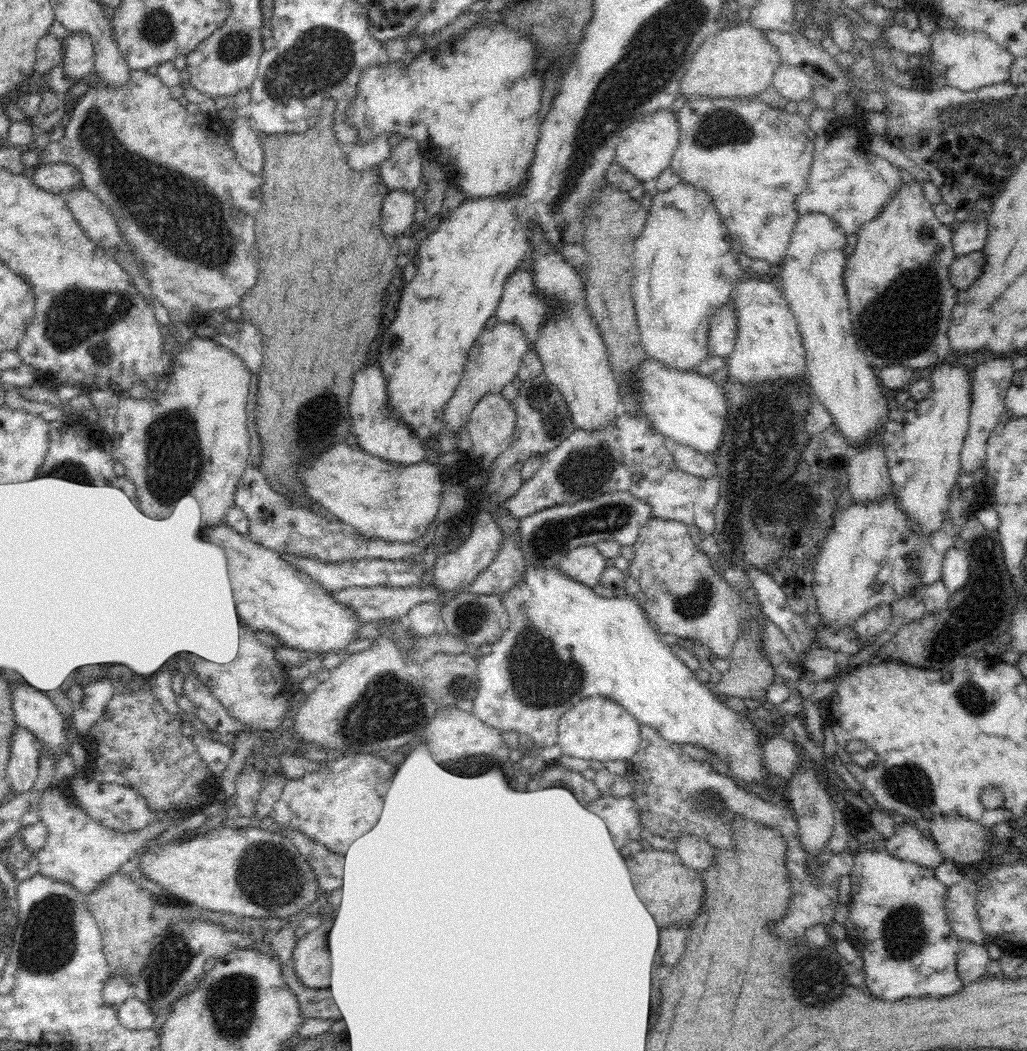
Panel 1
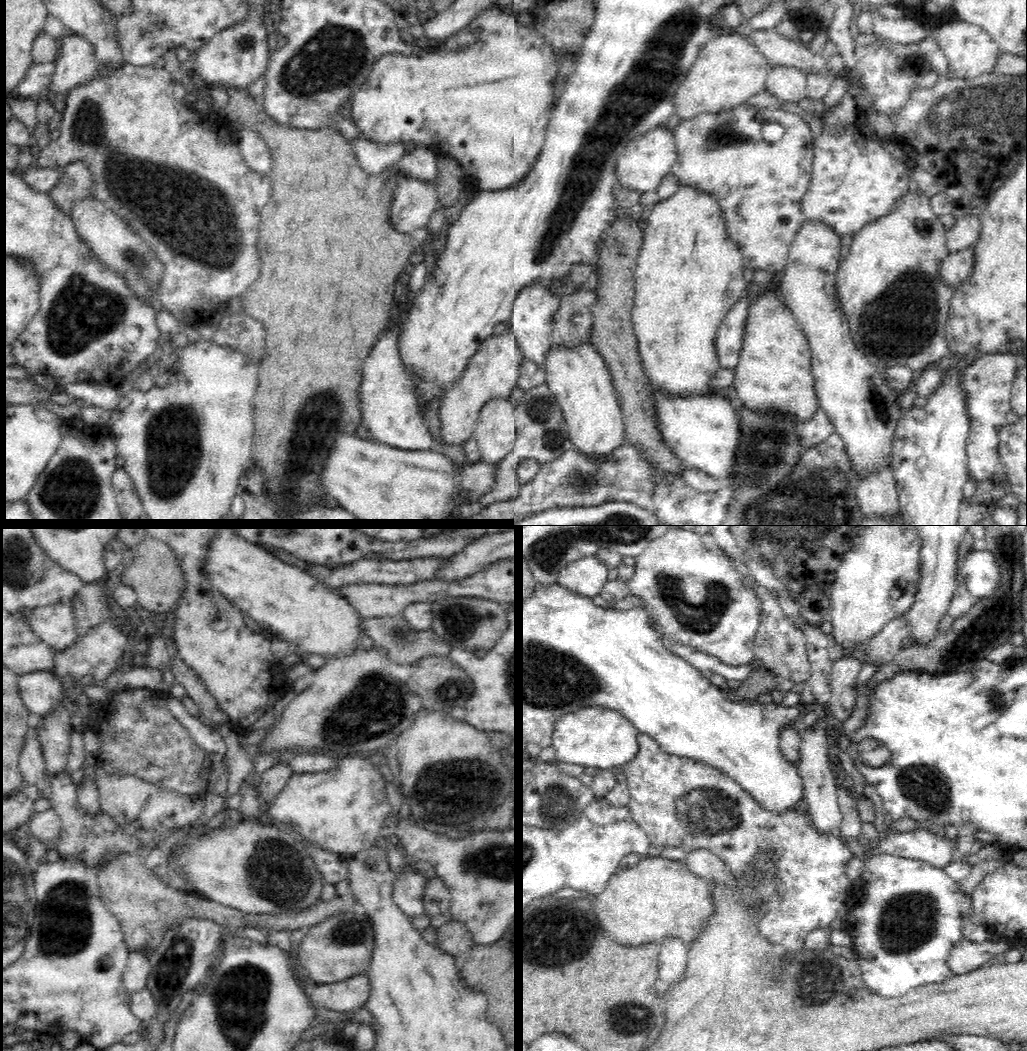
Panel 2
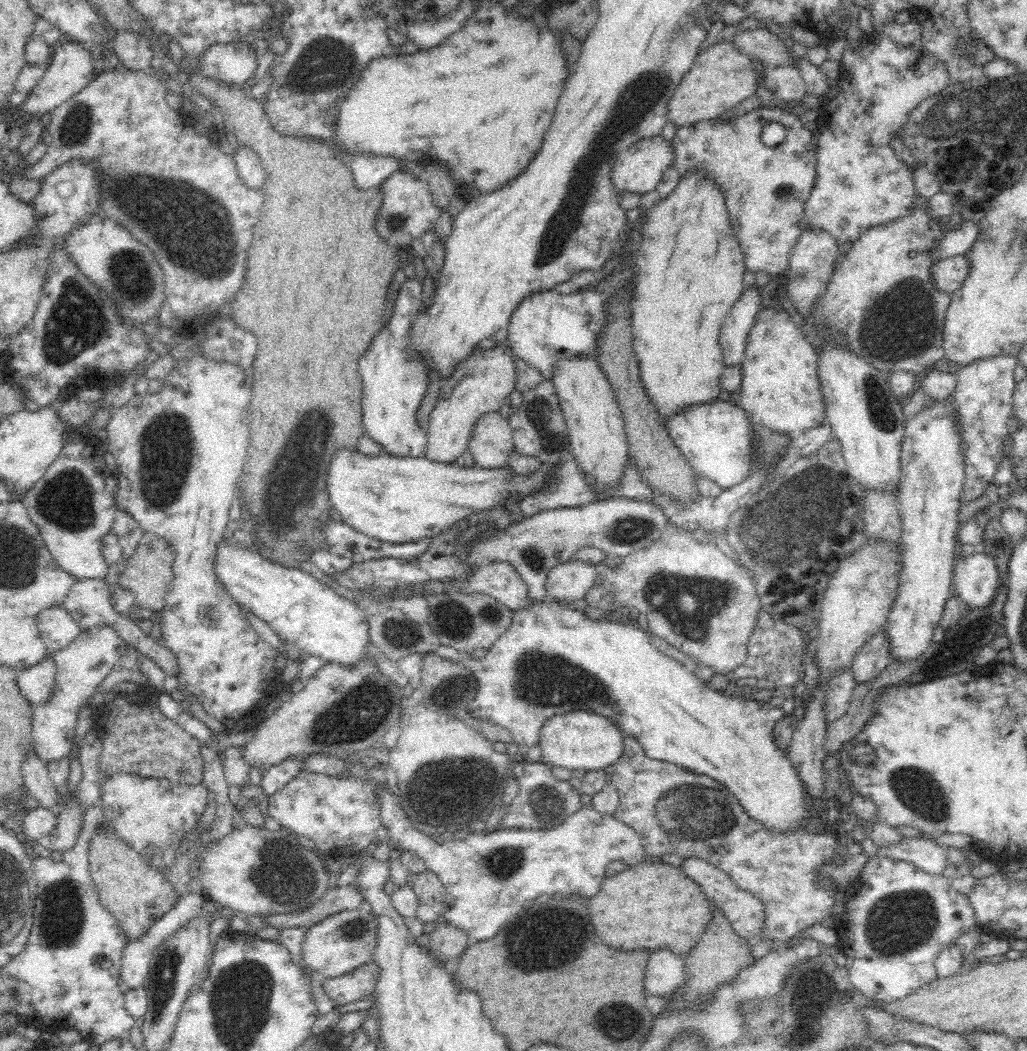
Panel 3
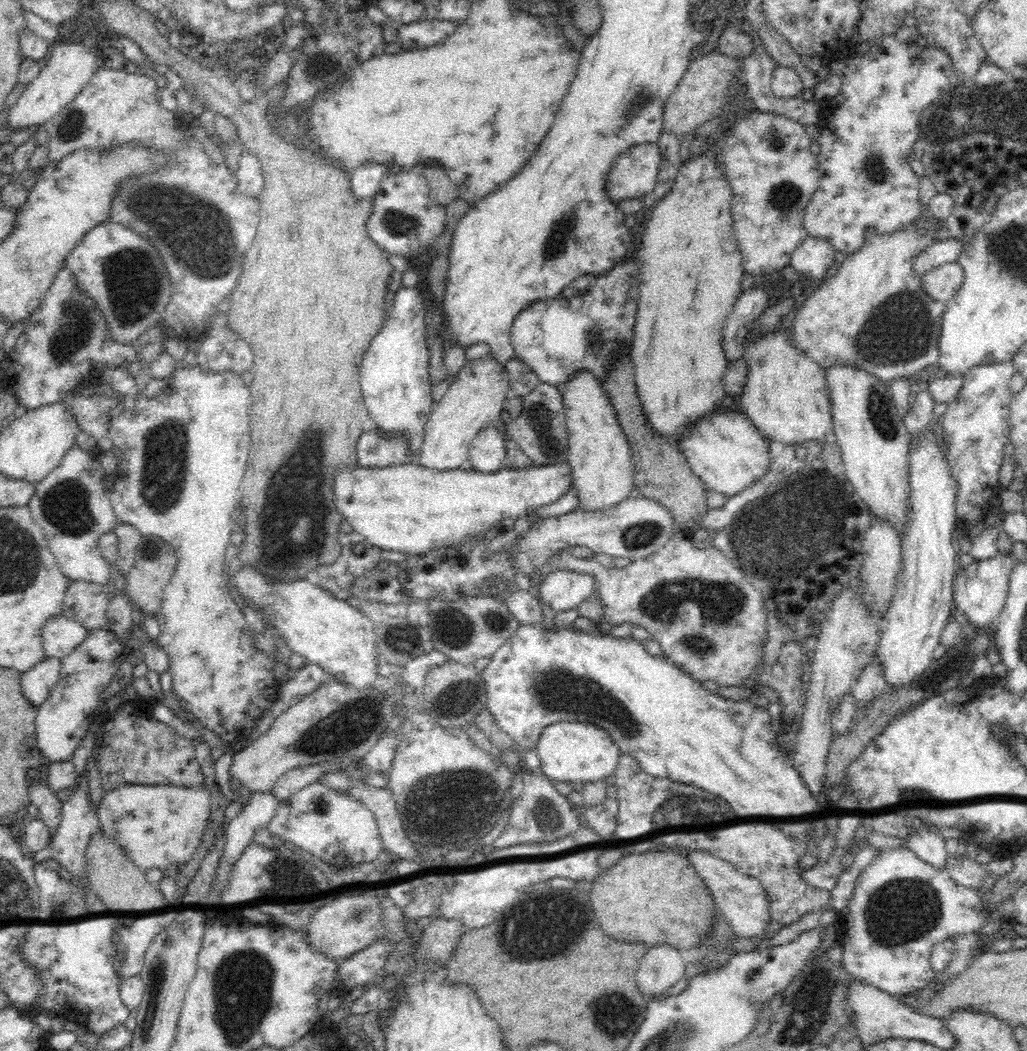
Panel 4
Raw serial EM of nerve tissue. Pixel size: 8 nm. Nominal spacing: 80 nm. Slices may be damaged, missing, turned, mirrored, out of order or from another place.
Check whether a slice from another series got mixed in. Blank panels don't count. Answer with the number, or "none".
none

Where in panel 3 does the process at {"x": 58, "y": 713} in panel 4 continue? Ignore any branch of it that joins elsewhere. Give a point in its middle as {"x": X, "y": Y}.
{"x": 79, "y": 670}

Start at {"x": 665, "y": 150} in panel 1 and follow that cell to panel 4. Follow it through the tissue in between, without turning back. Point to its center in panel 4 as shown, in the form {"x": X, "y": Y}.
{"x": 633, "y": 174}

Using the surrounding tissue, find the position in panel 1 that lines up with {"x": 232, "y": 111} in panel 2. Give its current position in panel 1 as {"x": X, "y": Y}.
{"x": 224, "y": 114}

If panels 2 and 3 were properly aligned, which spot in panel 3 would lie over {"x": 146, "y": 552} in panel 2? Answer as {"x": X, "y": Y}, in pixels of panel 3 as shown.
{"x": 143, "y": 549}

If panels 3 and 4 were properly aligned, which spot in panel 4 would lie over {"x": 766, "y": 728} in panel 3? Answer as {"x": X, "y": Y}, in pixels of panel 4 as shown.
{"x": 767, "y": 740}

